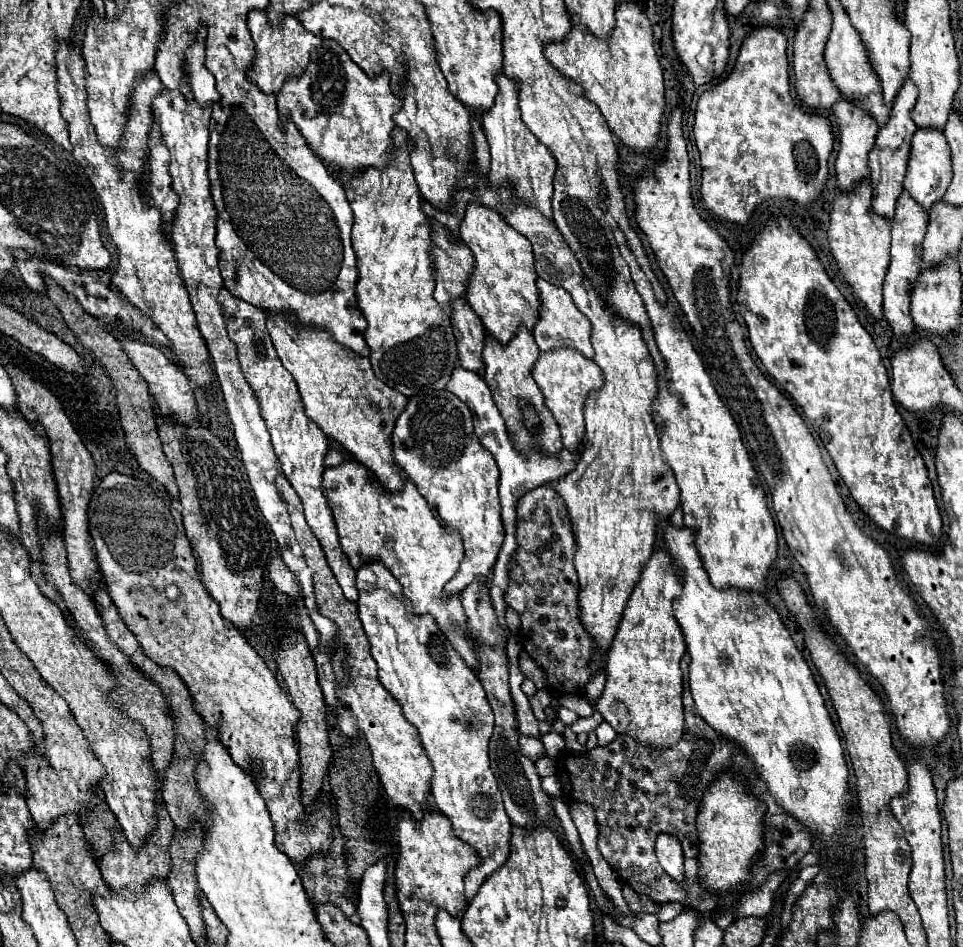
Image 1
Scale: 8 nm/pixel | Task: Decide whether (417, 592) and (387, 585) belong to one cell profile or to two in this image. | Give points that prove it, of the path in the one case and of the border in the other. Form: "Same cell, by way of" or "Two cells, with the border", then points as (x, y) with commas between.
Two cells, with the border (384, 566), (389, 569), (391, 575), (400, 583), (404, 596), (409, 598), (415, 612)

